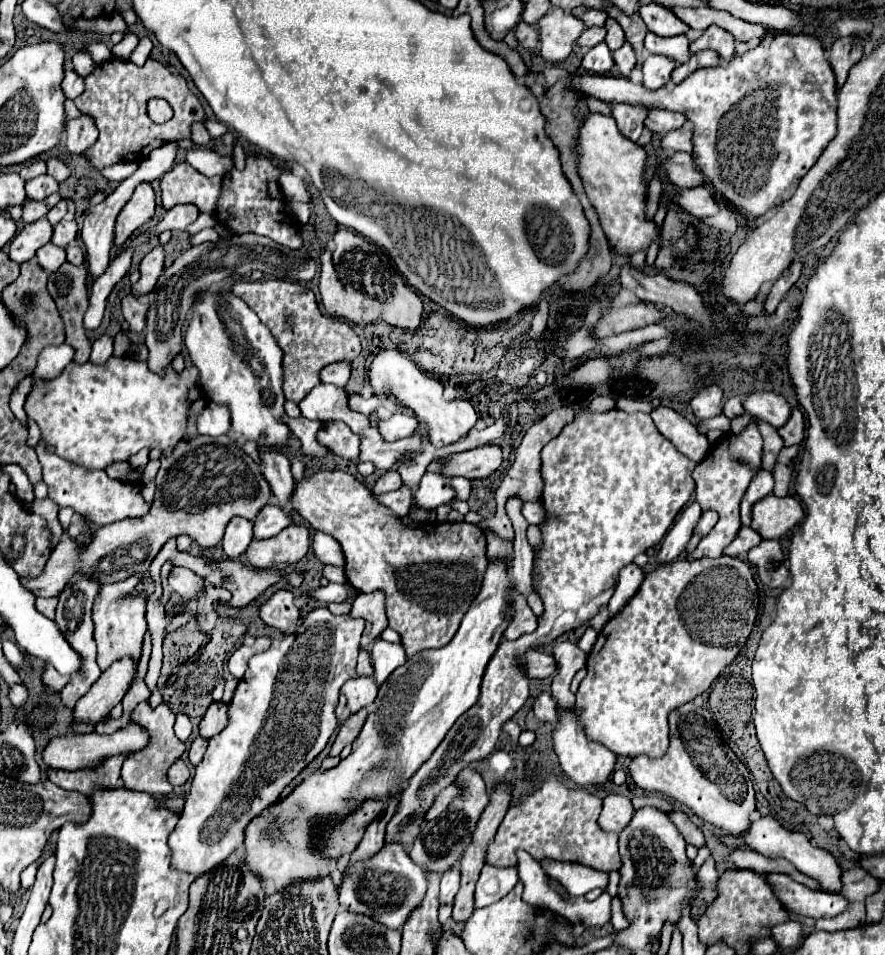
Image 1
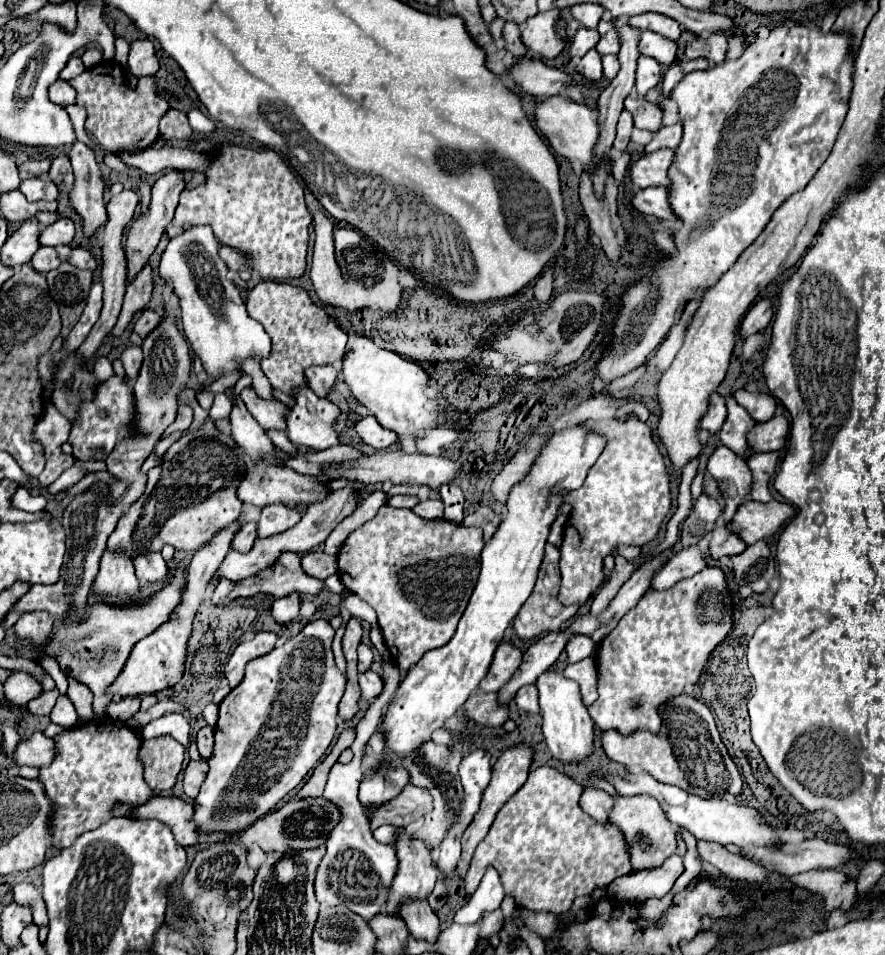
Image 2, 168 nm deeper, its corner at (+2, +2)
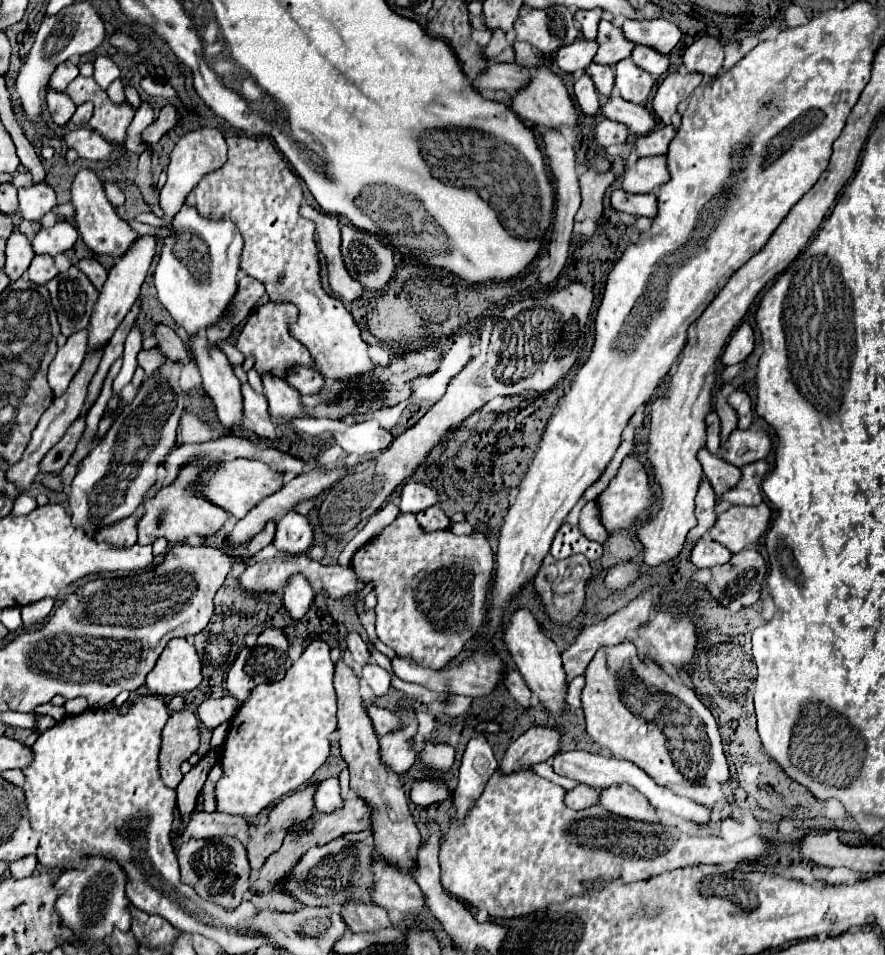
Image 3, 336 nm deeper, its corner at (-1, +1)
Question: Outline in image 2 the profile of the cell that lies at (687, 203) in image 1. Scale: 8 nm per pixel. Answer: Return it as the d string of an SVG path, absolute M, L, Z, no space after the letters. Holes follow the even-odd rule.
M663 186L637 190L631 198L631 206L641 214L651 214L661 220L675 220L675 214L667 202L667 188Z

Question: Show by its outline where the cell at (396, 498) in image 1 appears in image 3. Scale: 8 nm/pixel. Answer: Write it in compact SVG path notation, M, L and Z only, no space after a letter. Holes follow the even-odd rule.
M408 481L400 493L400 511L402 513L420 513L438 503L438 493L424 483Z

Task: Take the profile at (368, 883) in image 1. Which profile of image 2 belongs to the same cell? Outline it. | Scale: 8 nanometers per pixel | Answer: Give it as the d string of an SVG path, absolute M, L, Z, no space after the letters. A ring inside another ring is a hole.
M383 662L383 670L385 670L385 674L383 674L385 688L359 722L357 738L351 746L353 760L349 764L335 764L329 772L329 780L327 780L323 796L325 796L325 800L333 800L333 804L337 804L337 808L341 808L341 820L337 822L337 828L333 828L333 832L329 834L327 854L323 856L323 860L317 868L317 876L315 876L315 896L317 896L319 904L325 904L325 906L345 904L349 910L357 912L365 920L371 920L373 916L383 912L389 884L397 872L395 848L389 844L381 844L373 838L373 832L369 828L369 818L365 816L363 806L357 798L359 782L363 778L361 758L365 754L365 744L371 738L371 734L377 730L377 726L381 722L381 714L389 706L389 700L391 700L393 692L397 690L397 682L399 682L399 668L393 662L389 662L389 664Z

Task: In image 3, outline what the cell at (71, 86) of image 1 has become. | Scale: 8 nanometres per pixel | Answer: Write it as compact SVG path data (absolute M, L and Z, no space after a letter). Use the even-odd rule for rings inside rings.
M50 89L46 95L46 105L48 105L48 113L56 125L66 125L76 111L76 103L64 91Z

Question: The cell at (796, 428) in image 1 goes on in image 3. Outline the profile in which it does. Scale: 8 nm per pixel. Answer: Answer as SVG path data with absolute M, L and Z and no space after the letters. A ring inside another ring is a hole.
M736 429L732 437L722 443L722 459L730 461L732 465L744 467L752 461L764 459L772 451L772 437L768 431L754 431L754 429Z

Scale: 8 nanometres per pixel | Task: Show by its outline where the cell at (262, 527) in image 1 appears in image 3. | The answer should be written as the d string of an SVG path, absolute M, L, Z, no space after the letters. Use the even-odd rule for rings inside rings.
M296 511L286 513L276 523L276 535L272 545L284 553L306 553L314 541L314 531L308 519Z

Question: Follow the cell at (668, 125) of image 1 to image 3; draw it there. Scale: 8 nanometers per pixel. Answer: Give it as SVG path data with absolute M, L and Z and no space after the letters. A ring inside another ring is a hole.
M622 97L608 99L600 107L600 111L602 111L604 117L628 125L628 129L634 131L636 135L648 135L658 125L654 113L650 113L646 105L632 103L632 101L624 101Z

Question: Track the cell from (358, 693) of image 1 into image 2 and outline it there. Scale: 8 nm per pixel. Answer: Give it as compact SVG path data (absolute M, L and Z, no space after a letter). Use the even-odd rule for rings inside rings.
M367 670L367 672L359 674L359 686L361 686L361 698L363 700L373 700L373 698L377 698L381 694L383 680L373 670Z

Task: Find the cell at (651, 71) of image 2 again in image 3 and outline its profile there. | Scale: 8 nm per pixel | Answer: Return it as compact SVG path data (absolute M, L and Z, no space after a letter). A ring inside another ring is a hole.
M630 57L616 63L616 89L620 97L634 103L644 103L652 87L654 87L652 75L634 65Z

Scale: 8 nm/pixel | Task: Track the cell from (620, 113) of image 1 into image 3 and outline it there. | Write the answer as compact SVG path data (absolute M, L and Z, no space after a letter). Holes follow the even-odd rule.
M604 119L602 123L596 125L596 131L594 131L594 137L596 137L596 143L600 147L610 147L610 145L620 145L628 139L628 127L618 123L618 121L612 121L612 119Z

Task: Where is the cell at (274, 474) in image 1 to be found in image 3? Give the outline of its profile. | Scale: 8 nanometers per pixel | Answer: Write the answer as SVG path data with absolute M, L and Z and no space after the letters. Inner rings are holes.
M200 333L200 337L196 337L196 339L190 339L190 349L192 349L194 357L196 357L196 363L198 363L198 369L200 369L200 375L202 375L202 383L204 383L204 391L210 395L210 399L216 405L220 423L226 429L240 427L244 423L244 407L242 407L242 391L240 391L242 383L234 375L232 365L228 363L226 355L218 347L208 345L206 333Z

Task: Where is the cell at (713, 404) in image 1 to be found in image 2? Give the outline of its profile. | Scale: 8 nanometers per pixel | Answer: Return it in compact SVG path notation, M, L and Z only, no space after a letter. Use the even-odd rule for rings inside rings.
M715 392L715 394L711 394L711 398L709 398L709 410L707 410L707 414L703 416L703 420L701 420L701 428L707 430L709 434L719 434L719 430L721 430L721 426L723 426L723 422L725 422L725 416L727 416L725 398Z

